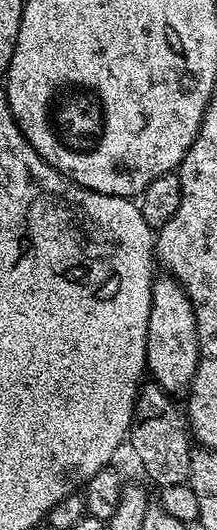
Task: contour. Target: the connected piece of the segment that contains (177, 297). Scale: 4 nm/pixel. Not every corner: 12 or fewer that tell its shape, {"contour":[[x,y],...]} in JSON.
{"contour":[[171,276],[153,284],[147,374],[188,391],[199,360],[189,297]]}

